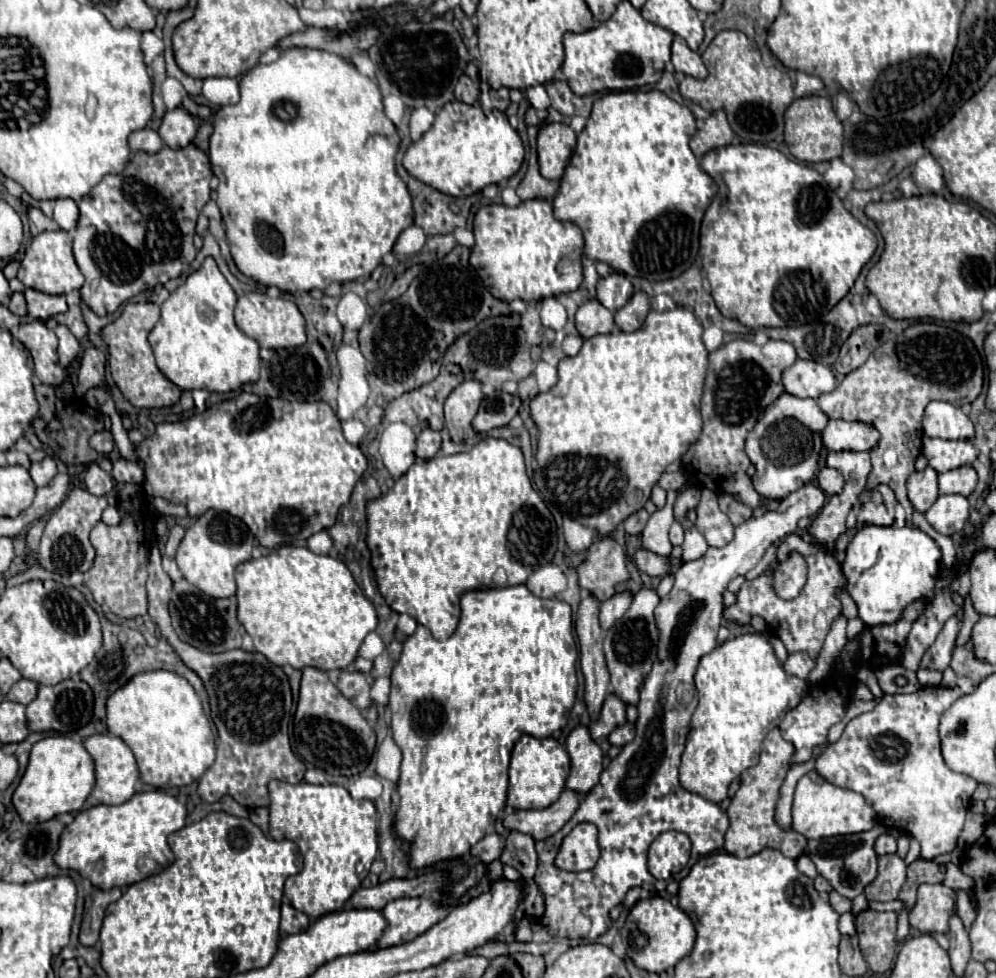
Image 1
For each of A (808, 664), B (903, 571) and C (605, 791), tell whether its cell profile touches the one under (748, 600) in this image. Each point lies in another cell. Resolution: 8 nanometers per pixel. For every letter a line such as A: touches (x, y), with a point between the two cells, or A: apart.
A: touches (803, 652)
B: touches (843, 574)
C: touches (786, 536)

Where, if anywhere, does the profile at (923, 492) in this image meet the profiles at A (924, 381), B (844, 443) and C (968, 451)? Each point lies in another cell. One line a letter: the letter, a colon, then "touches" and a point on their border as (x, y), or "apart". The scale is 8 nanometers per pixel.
A: touches (909, 498)
B: apart
C: touches (933, 468)

